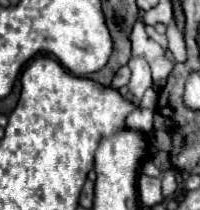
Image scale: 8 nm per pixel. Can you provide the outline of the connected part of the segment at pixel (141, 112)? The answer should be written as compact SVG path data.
M139 108L139 110L133 110L127 120L125 120L125 130L133 130L133 132L141 132L141 134L149 134L151 128L153 128L153 114L151 110L147 108Z

